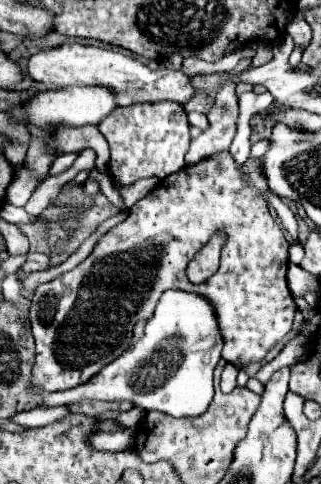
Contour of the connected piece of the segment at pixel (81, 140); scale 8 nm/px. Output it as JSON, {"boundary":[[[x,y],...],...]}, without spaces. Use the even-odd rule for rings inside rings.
{"boundary":[[[84,126],[84,128],[64,128],[64,130],[60,130],[56,136],[52,136],[52,142],[50,142],[54,148],[58,148],[60,150],[60,154],[66,154],[66,152],[80,152],[80,150],[84,150],[84,148],[92,148],[96,154],[98,154],[98,158],[96,158],[96,168],[100,170],[100,172],[104,172],[104,174],[108,174],[110,178],[112,178],[112,174],[110,174],[110,166],[108,166],[108,162],[110,162],[110,150],[108,150],[108,142],[104,140],[104,136],[100,134],[100,130],[98,130],[98,126]]]}

